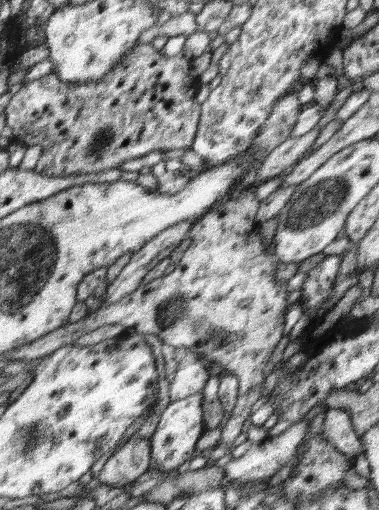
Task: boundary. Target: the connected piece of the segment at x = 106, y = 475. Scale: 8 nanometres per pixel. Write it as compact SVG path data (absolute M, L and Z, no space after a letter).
M132 439L109 458L98 477L104 485L127 487L148 473L152 459L153 441Z

